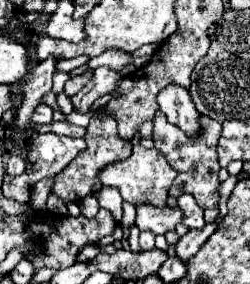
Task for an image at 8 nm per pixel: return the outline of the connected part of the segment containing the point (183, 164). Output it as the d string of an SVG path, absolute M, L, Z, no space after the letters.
M156 111L154 117L154 147L168 159L168 163L172 165L172 169L176 169L176 179L174 185L170 187L170 197L180 197L184 193L194 195L196 203L202 209L214 209L220 205L220 181L218 181L218 171L220 171L220 163L218 163L218 139L222 133L222 123L212 119L212 117L204 117L200 115L200 133L196 137L188 137L180 127L170 125L168 119L164 117L164 113Z

